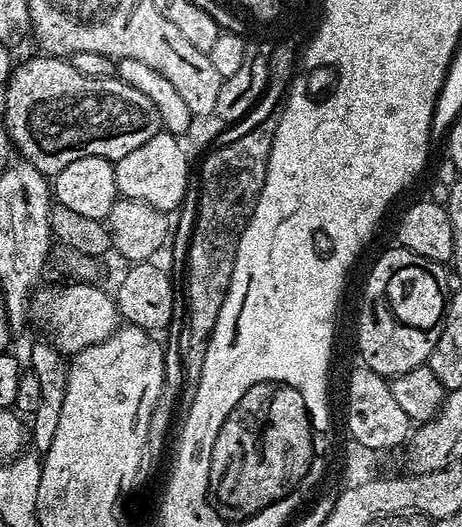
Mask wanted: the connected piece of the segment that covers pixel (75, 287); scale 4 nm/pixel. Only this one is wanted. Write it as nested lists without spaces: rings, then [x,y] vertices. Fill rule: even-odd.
[[[72,281],[69,287],[60,287],[57,291],[35,292],[31,300],[31,314],[36,314],[48,326],[50,342],[57,351],[71,357],[95,343],[102,343],[112,336],[118,323],[116,300],[92,281]]]

